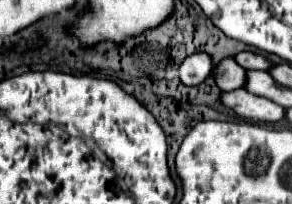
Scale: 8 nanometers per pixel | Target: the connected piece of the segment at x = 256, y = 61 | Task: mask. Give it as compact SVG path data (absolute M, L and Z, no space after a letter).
M241 52L235 56L235 60L245 70L271 70L273 68L273 64L269 60L265 60L261 54L253 54L253 52Z

